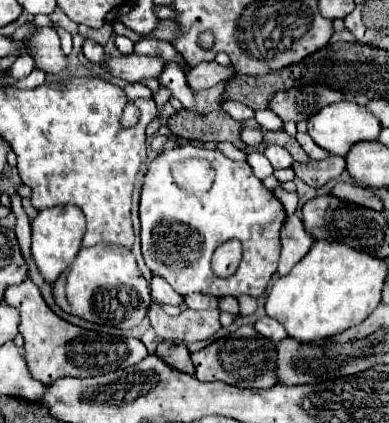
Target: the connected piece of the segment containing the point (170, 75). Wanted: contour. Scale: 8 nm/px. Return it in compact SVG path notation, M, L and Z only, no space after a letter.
M169 63L165 67L165 71L159 75L159 83L171 91L173 97L177 97L183 107L193 107L193 93L187 87L187 79L185 79L185 71L183 71L183 63Z

